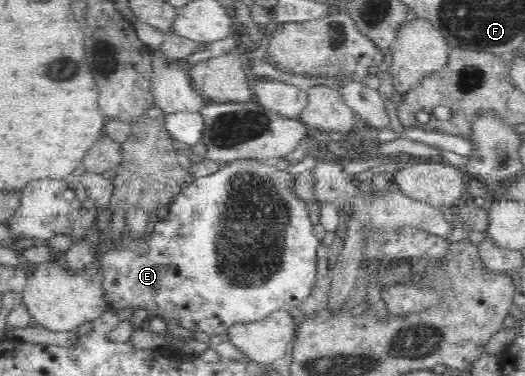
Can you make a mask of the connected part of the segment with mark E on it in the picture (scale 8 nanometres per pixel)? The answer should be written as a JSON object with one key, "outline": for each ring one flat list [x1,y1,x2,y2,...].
{"outline":[[237,159,234,161,231,161,230,163,220,165,219,170,217,172,212,172,211,174,208,174,207,176,200,176,199,178,193,177,192,182,190,182,188,185,184,184,182,186,181,192,178,192,173,197,173,202,171,202,171,206,169,206,169,216,165,217,163,220,156,223,155,229,147,231,140,240,131,241,128,237,127,229,125,230,125,240,124,244,113,246,115,242,112,242,111,250,108,253,105,253,104,256,101,256,101,258,96,259,95,263,98,267,101,267,100,269,100,276,103,278,103,290,106,296,106,301,110,303,110,310,111,311,119,311,121,309,127,309,127,308,141,308,143,310,146,310,149,312,149,316,158,316,159,318,163,318,162,320,173,320,175,324,179,324,181,328,185,328,185,330,194,330,194,332,205,332,206,335,209,335,211,337,212,335,224,335,227,333,227,330,229,327,233,326,237,323,248,323,253,321,261,320,263,317,266,317,267,315,270,315,273,311,278,311,279,309,283,309,285,311,291,311,294,309,299,309,300,304,311,294,311,289,314,287,316,282,316,274,317,274,317,249,322,244,319,240,317,240,317,236,313,234,313,225,310,222,309,218,309,212,308,212,308,206,307,202,303,201,301,197,297,197,295,193,293,193,293,175,291,173,287,172,283,169,278,169,276,165,273,163,273,161,260,161,257,159]]}

